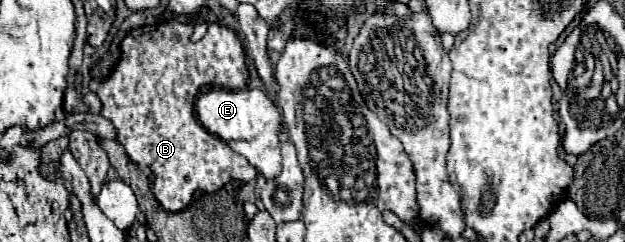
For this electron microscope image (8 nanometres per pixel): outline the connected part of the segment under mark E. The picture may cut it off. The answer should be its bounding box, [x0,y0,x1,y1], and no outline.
[197,88,281,178]

